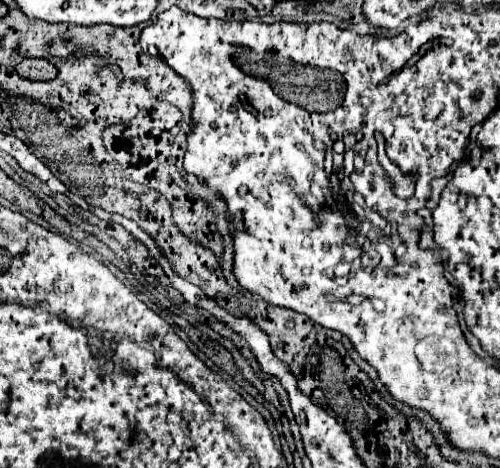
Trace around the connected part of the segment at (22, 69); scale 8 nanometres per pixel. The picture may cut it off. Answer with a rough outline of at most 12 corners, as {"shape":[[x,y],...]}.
{"shape":[[24,59],[16,73],[30,81],[50,81],[58,71],[44,59]]}

